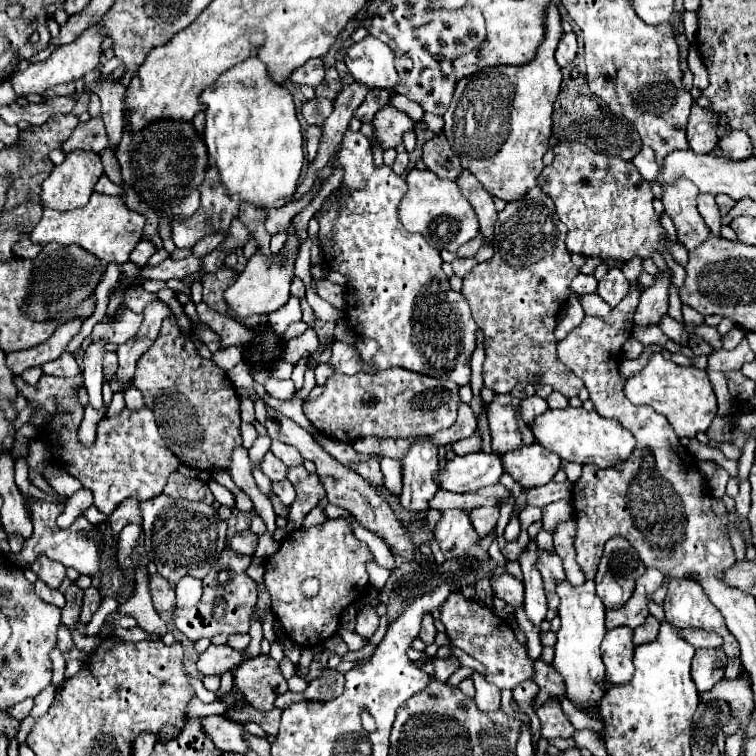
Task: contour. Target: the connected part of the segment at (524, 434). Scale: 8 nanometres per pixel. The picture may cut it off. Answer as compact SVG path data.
M495 395L487 405L487 419L491 431L491 449L495 453L507 453L521 449L521 445L531 445L535 441L531 429L517 417L519 399L507 395Z

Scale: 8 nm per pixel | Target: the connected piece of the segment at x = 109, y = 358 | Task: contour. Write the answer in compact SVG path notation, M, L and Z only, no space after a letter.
M105 353L105 359L103 359L103 373L105 377L111 381L117 373L117 353Z

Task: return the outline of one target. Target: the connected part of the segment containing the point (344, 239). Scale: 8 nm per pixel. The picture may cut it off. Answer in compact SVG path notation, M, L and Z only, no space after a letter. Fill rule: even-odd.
M347 131L337 155L335 169L343 169L343 181L335 191L335 197L349 195L345 205L339 207L337 201L325 203L315 219L319 221L319 249L323 251L325 265L331 271L339 271L347 279L347 305L345 305L345 323L359 335L375 339L379 351L373 357L377 369L403 367L421 375L449 379L455 385L463 387L471 377L471 355L477 343L477 325L471 317L471 309L465 297L451 289L447 275L441 269L441 255L433 249L425 237L409 233L399 221L397 207L407 191L403 177L395 175L391 167L377 169L373 165L369 139L361 131Z

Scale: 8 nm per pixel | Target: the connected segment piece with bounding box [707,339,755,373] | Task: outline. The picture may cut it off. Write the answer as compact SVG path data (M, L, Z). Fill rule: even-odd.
M743 339L735 349L731 351L725 351L725 349L719 349L719 351L713 351L708 357L707 369L711 371L721 371L727 373L727 371L739 371L743 367L743 363L747 361L753 361L755 355L753 351L749 349L747 341Z

